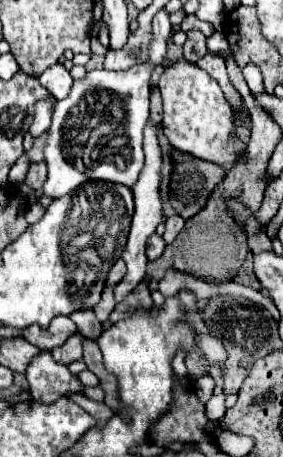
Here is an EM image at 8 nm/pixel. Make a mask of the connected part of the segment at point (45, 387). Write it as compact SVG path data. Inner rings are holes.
M50 352L34 356L26 368L26 380L30 384L32 398L36 402L54 402L66 392L80 392L78 378L60 362L54 362Z

